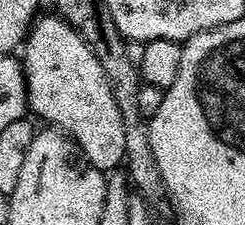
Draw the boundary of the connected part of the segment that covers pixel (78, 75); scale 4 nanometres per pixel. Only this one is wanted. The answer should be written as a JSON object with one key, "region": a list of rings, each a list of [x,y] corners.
{"region":[[[60,16],[38,17],[34,21],[28,38],[23,43],[25,55],[20,55],[21,69],[25,72],[25,91],[29,97],[28,109],[33,110],[50,127],[68,134],[74,144],[81,149],[96,170],[113,172],[124,163],[123,116],[119,116],[119,104],[111,92],[111,84],[103,72],[103,64],[91,52],[91,48],[81,39],[79,32],[71,28]]]}

